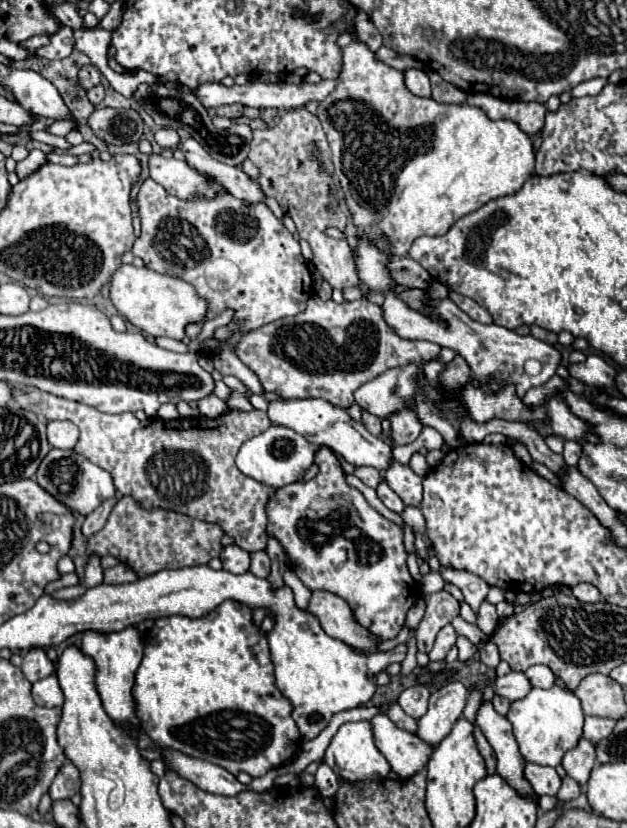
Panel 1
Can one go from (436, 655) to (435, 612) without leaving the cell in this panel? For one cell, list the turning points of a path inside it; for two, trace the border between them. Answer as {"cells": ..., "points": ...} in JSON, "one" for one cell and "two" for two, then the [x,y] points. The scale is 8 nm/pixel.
{"cells":"two","points":[[428,654],[433,651],[433,646],[437,634],[440,632],[440,629],[442,629],[444,626],[448,624],[452,624]]}

